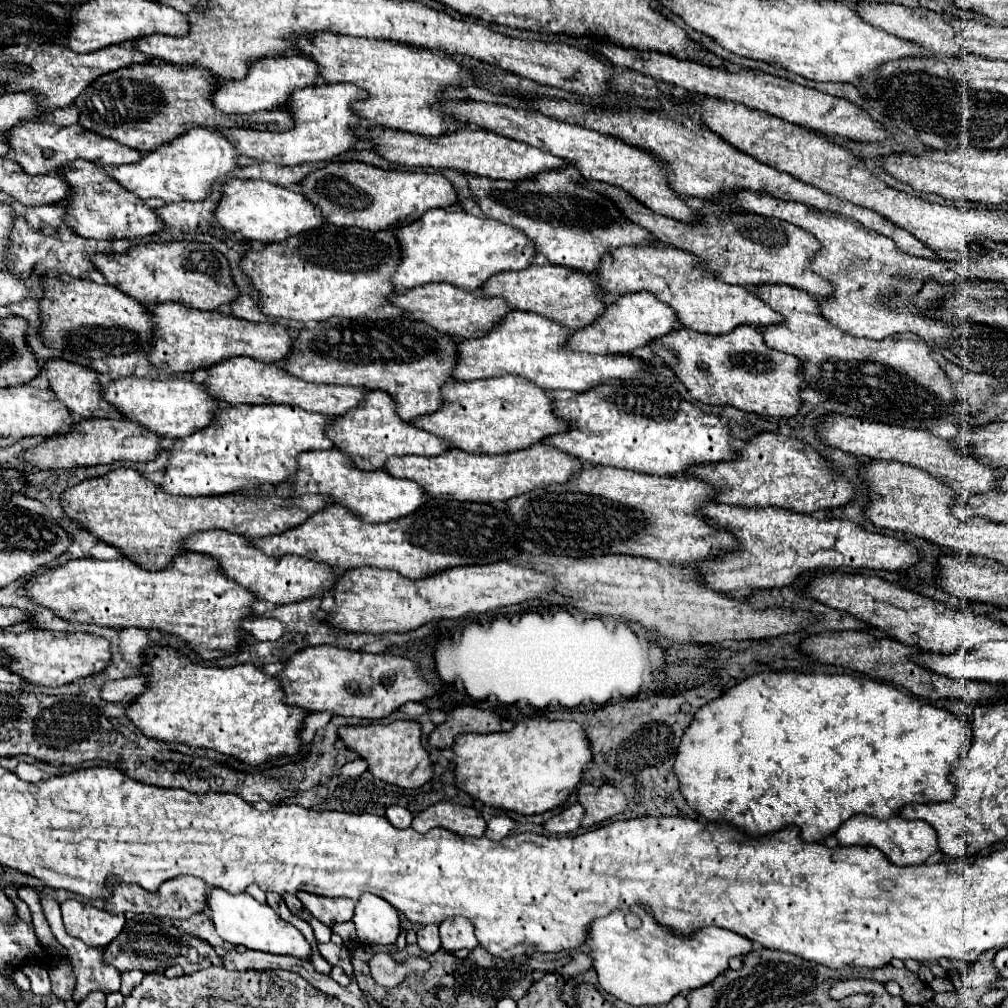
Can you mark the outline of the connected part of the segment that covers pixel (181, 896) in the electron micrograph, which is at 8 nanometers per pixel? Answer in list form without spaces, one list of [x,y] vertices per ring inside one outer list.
[[[183,876],[183,878],[171,878],[169,882],[163,882],[157,892],[143,890],[137,884],[127,884],[127,882],[117,882],[109,880],[109,892],[111,896],[105,900],[105,910],[111,914],[153,914],[153,916],[169,916],[169,918],[189,918],[197,912],[201,912],[207,904],[205,898],[209,894],[209,886],[201,882],[199,878],[193,876]]]

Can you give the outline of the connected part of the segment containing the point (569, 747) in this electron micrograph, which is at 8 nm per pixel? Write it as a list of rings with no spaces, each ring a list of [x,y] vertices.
[[[525,718],[519,720],[509,732],[493,734],[461,734],[455,738],[451,748],[455,752],[455,784],[481,800],[487,806],[513,810],[517,814],[543,814],[563,806],[579,788],[585,768],[593,762],[593,748],[587,738],[583,724],[565,720],[545,720],[545,718]]]

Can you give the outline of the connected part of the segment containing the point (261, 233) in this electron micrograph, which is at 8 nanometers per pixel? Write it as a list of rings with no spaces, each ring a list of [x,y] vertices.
[[[229,180],[223,186],[223,198],[215,210],[215,218],[231,234],[263,242],[281,242],[325,224],[321,208],[313,206],[301,192],[263,180]]]

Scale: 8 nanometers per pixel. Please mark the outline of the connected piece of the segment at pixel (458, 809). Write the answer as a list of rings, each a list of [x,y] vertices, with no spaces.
[[[443,800],[419,812],[413,818],[411,828],[417,832],[427,832],[429,828],[447,828],[463,836],[483,836],[485,820],[473,806],[461,806],[451,800]]]

